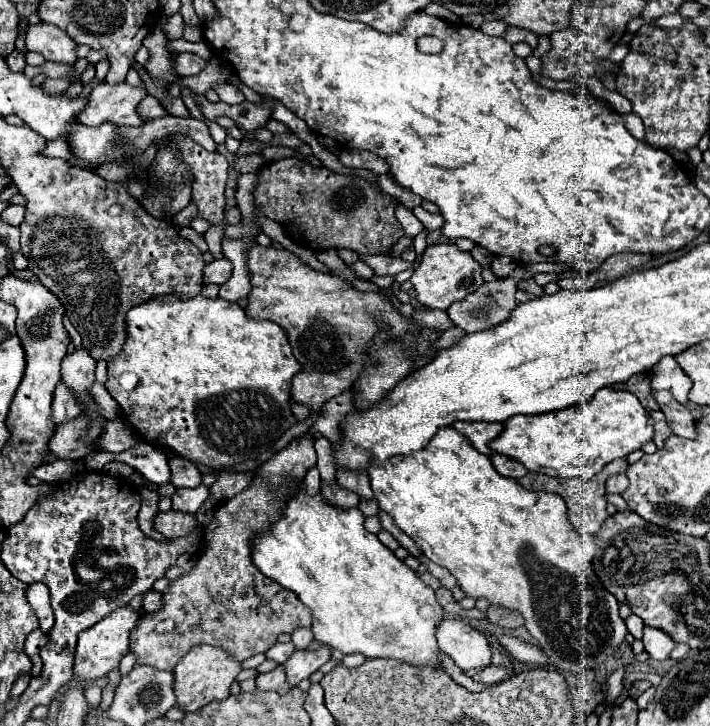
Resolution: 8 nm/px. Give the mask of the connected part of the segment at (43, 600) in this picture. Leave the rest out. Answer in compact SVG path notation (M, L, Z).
M40 582L30 584L26 590L26 600L30 604L30 608L36 612L38 620L40 620L40 630L48 632L54 624L54 614L50 608L50 596L48 596L48 588Z

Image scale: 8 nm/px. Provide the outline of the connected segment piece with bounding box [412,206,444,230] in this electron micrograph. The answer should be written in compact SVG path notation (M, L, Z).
M416 206L412 212L414 212L414 216L424 224L426 230L440 229L440 226L444 224L444 218L440 216L440 213L430 214L430 212L426 212L422 206Z

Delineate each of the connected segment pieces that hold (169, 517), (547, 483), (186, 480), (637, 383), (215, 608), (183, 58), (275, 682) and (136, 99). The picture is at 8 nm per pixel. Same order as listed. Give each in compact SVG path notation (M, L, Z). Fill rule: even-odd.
M168 510L168 512L158 512L154 518L154 530L158 530L162 536L170 540L186 536L194 526L196 526L196 518L186 512Z
M618 458L610 464L606 464L606 468L602 468L602 472L598 476L594 476L592 480L582 480L582 478L552 478L552 476L542 476L538 472L528 472L526 476L522 476L522 480L518 480L524 488L528 490L542 490L542 492L554 492L558 496L564 498L566 506L568 506L568 518L572 522L572 526L582 532L582 534L596 534L600 530L600 526L604 524L604 520L608 518L606 512L606 480L614 474L622 474L628 468L628 460L626 458Z
M170 458L170 470L174 472L174 484L178 488L196 488L202 484L200 470L186 458Z
M646 372L636 374L636 376L634 376L634 378L630 378L628 382L618 384L616 388L622 388L622 390L628 390L628 392L634 392L634 396L638 396L638 400L642 402L642 406L644 406L648 412L660 410L660 408L658 408L658 402L656 402L656 400L654 400L654 396L652 396L650 376L648 376Z
M304 434L302 438L292 440L282 452L272 456L268 462L264 462L254 482L238 496L226 500L214 512L212 522L204 528L203 540L206 541L203 541L203 544L206 549L203 549L203 554L196 560L192 570L172 580L170 586L162 592L162 608L154 614L142 614L140 624L130 632L130 652L136 658L136 666L146 664L158 670L174 670L180 658L200 644L218 646L224 652L228 652L234 660L242 662L258 652L268 652L276 644L278 634L294 632L300 626L310 626L310 610L298 600L298 596L278 586L274 580L266 578L252 562L252 538L282 518L286 502L296 494L298 484L304 480L310 466L316 466L314 440L308 434Z
M192 52L178 54L176 58L176 70L180 76L196 76L204 70L204 66L206 66L206 60L202 60L198 54L192 54Z
M276 666L272 672L266 674L258 674L256 676L256 686L260 690L276 690L278 694L286 694L292 686L286 682L286 674L284 674L284 666Z
M104 84L92 88L90 102L80 112L78 120L86 126L100 126L102 122L114 122L118 126L142 126L142 116L138 114L138 104L148 96L148 86Z

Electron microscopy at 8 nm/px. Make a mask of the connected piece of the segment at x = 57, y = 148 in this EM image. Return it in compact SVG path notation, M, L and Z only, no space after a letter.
M64 138L46 142L44 154L46 154L46 156L52 156L52 158L64 158L64 160L70 160L70 158L72 158L72 154L70 154L70 146L66 144Z

